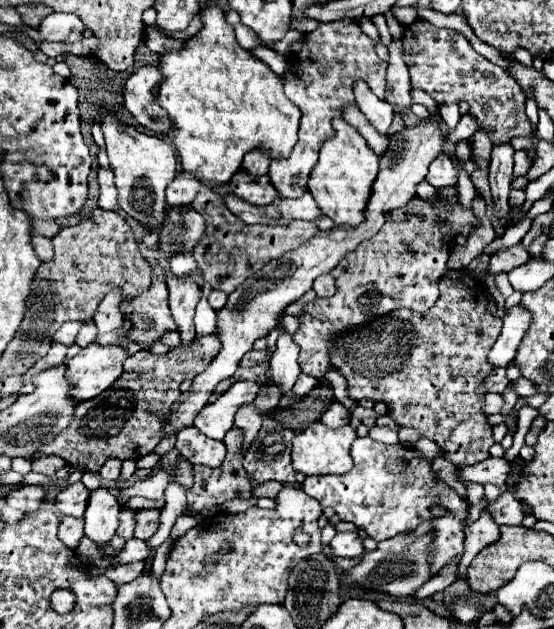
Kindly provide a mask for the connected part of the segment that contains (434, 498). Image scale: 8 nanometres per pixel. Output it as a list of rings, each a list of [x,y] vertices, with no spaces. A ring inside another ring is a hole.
[[[359,437],[353,443],[353,469],[347,475],[321,475],[307,477],[303,491],[315,497],[321,507],[331,505],[343,521],[351,521],[365,529],[375,541],[385,541],[389,535],[413,531],[423,519],[433,521],[435,541],[431,551],[431,571],[439,573],[455,555],[463,553],[463,527],[469,505],[455,493],[455,489],[441,483],[431,473],[431,461],[421,457],[413,447],[383,445],[371,437]],[[441,505],[451,511],[449,517],[431,517],[429,507]]]

